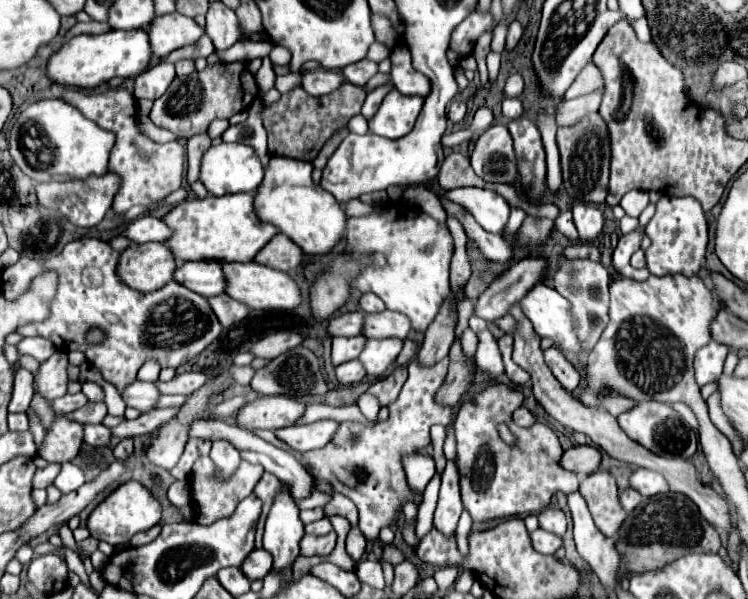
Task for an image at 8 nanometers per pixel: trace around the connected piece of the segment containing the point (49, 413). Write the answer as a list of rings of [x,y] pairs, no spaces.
[[[35,394],[33,396],[33,402],[31,402],[31,406],[35,408],[35,412],[39,414],[39,418],[41,418],[41,422],[43,422],[43,426],[47,428],[49,424],[51,424],[51,420],[55,418],[55,412],[51,410],[51,406],[47,404],[49,400],[45,400],[43,396],[39,396],[39,394]]]

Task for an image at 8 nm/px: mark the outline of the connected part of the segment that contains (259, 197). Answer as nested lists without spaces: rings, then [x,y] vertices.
[[[271,156],[269,166],[265,168],[265,178],[255,194],[255,210],[261,220],[277,226],[299,244],[305,254],[327,254],[345,240],[347,216],[343,204],[311,180],[311,172],[313,166],[309,162]]]

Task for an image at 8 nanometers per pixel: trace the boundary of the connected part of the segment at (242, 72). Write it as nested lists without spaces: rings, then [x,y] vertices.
[[[233,62],[233,64],[217,64],[207,66],[203,72],[193,72],[189,76],[177,76],[171,82],[171,88],[153,102],[151,108],[151,122],[155,126],[167,128],[183,138],[191,138],[195,134],[207,132],[209,124],[215,118],[231,118],[233,114],[247,110],[251,102],[257,98],[257,82],[255,76],[249,72],[245,62]]]

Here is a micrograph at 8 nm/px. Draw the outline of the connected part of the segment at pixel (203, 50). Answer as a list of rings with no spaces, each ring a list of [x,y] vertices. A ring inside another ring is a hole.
[[[203,36],[197,44],[193,44],[193,46],[183,46],[183,48],[179,48],[179,50],[171,52],[165,60],[171,62],[171,64],[175,64],[175,62],[179,62],[179,60],[187,60],[187,58],[191,58],[191,60],[207,58],[211,52],[215,52],[215,48],[213,48],[211,40],[209,40],[207,36]]]

